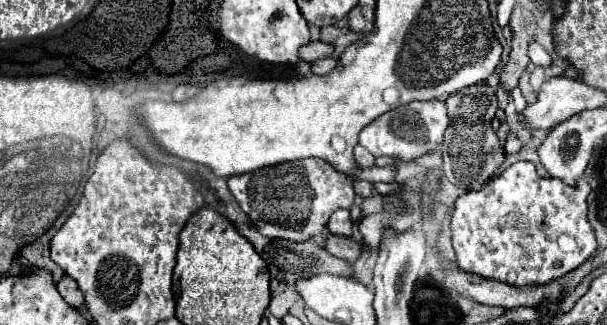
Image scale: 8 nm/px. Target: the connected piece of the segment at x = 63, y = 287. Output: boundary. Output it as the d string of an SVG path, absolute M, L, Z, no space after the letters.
M64 275L64 277L56 283L56 287L58 287L62 299L64 299L68 305L72 305L72 307L76 307L76 309L84 305L84 293L80 291L78 283L76 283L72 277Z

